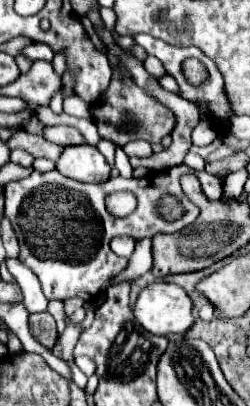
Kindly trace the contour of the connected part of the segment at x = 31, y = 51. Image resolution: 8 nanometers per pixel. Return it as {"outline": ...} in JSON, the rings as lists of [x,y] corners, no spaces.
{"outline":[[[30,43],[28,47],[24,47],[20,51],[20,55],[24,55],[30,61],[52,61],[52,57],[54,57],[52,49],[44,43]]]}

